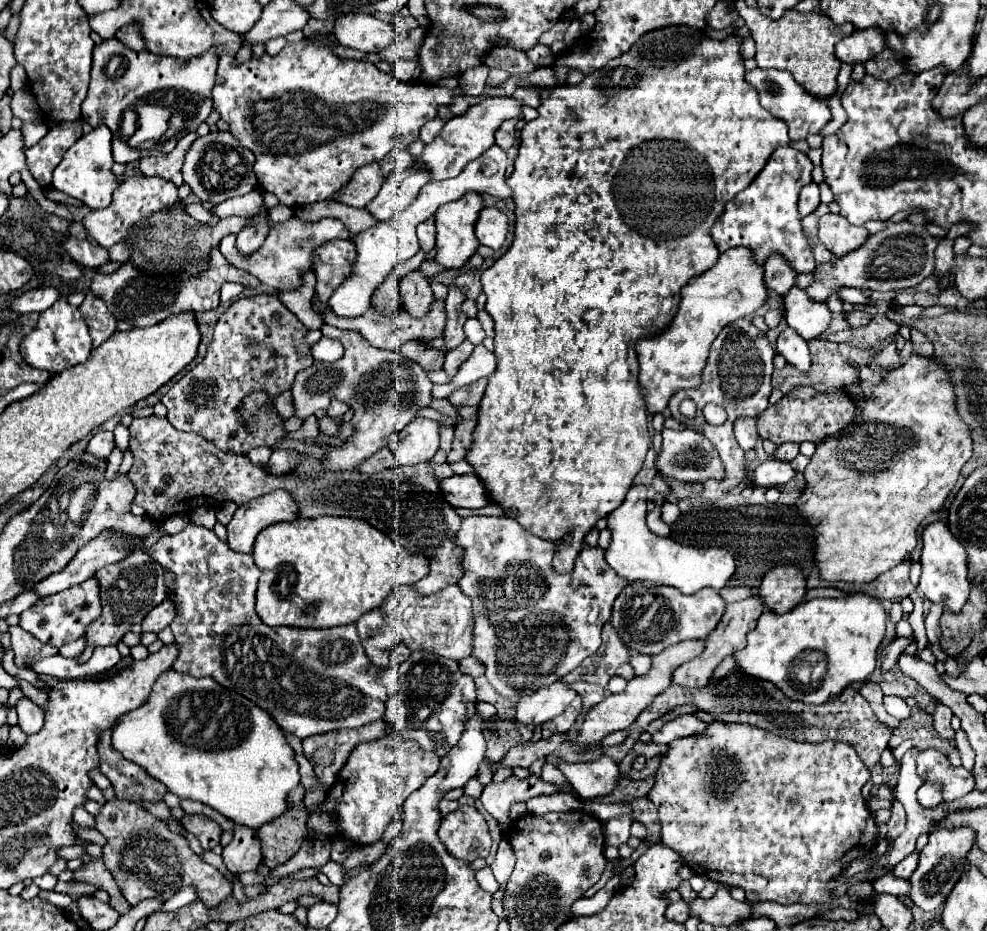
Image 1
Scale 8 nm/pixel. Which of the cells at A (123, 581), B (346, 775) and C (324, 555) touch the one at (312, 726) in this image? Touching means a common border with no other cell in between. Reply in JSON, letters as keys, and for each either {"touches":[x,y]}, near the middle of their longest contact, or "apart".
{"A":{"touches":[155,559]},"B":"apart","C":{"touches":[284,625]}}

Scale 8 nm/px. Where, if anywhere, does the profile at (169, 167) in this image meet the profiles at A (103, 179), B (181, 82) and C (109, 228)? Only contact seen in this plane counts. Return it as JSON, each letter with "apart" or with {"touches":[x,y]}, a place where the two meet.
{"A":"apart","B":{"touches":[169,151]},"C":{"touches":[160,177]}}

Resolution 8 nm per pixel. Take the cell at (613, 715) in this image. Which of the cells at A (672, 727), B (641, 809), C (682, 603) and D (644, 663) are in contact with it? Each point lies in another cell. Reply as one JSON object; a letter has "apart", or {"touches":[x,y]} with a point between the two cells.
{"A":"apart","B":"apart","C":{"touches":[678,643]},"D":{"touches":[648,670]}}

